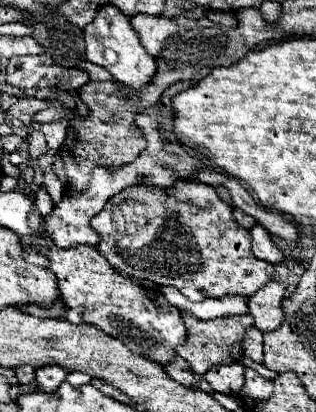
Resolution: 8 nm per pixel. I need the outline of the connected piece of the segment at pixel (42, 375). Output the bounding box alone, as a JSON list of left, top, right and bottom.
[37,365,67,393]

